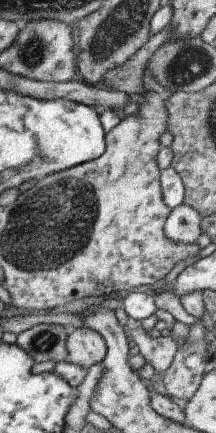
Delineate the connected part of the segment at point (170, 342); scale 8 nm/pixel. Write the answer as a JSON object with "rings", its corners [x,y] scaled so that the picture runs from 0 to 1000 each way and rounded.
{"rings":[[[653,753],[630,764],[611,762],[606,774],[639,801],[639,815],[653,818],[671,836],[690,836],[708,845],[713,861],[764,857],[792,843],[806,815],[815,813],[815,788],[792,778],[792,764],[787,774],[764,778],[731,771],[685,776]]]}

